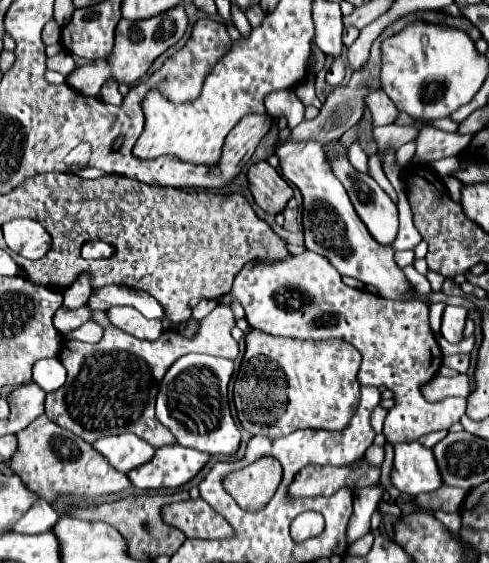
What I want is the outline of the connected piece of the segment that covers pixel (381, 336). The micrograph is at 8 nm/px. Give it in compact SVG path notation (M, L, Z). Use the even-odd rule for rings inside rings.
M305 251L301 255L285 257L285 261L253 261L245 265L233 285L233 293L225 295L225 301L239 301L245 309L245 317L253 329L259 329L269 335L293 337L293 339L343 339L357 347L363 355L361 369L359 369L359 383L361 385L385 385L395 393L395 407L385 417L385 437L387 441L401 443L401 441L417 441L421 435L429 431L449 429L453 423L461 419L465 413L465 399L463 397L447 397L437 403L429 403L419 393L419 387L431 381L431 377L441 367L443 355L435 341L435 335L429 327L429 309L421 301L385 301L379 295L373 295L363 289L347 287L341 281L341 275L329 261L317 253Z

